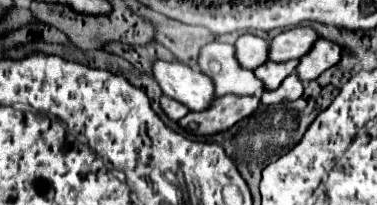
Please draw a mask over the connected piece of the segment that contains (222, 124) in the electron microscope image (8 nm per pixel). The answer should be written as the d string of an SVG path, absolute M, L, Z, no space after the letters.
M224 96L216 98L210 110L188 112L178 124L194 136L212 136L232 128L242 118L250 116L260 104L258 96Z

